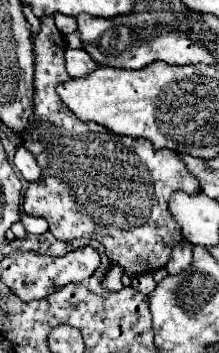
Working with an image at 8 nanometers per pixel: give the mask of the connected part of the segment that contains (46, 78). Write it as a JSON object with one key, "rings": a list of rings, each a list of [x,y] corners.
{"rings":[[[40,17],[40,31],[32,37],[34,43],[34,113],[30,117],[28,129],[22,133],[24,147],[34,155],[42,167],[40,181],[30,183],[24,193],[24,211],[32,217],[42,217],[48,221],[50,231],[62,241],[76,237],[98,235],[100,243],[106,247],[110,265],[120,265],[126,273],[152,273],[166,267],[172,249],[184,239],[176,219],[168,209],[168,201],[176,191],[188,195],[200,193],[200,181],[188,171],[186,163],[172,149],[154,149],[148,139],[132,139],[126,135],[116,135],[92,121],[80,121],[56,95],[56,85],[70,79],[64,65],[66,39],[58,31],[52,17]]]}

